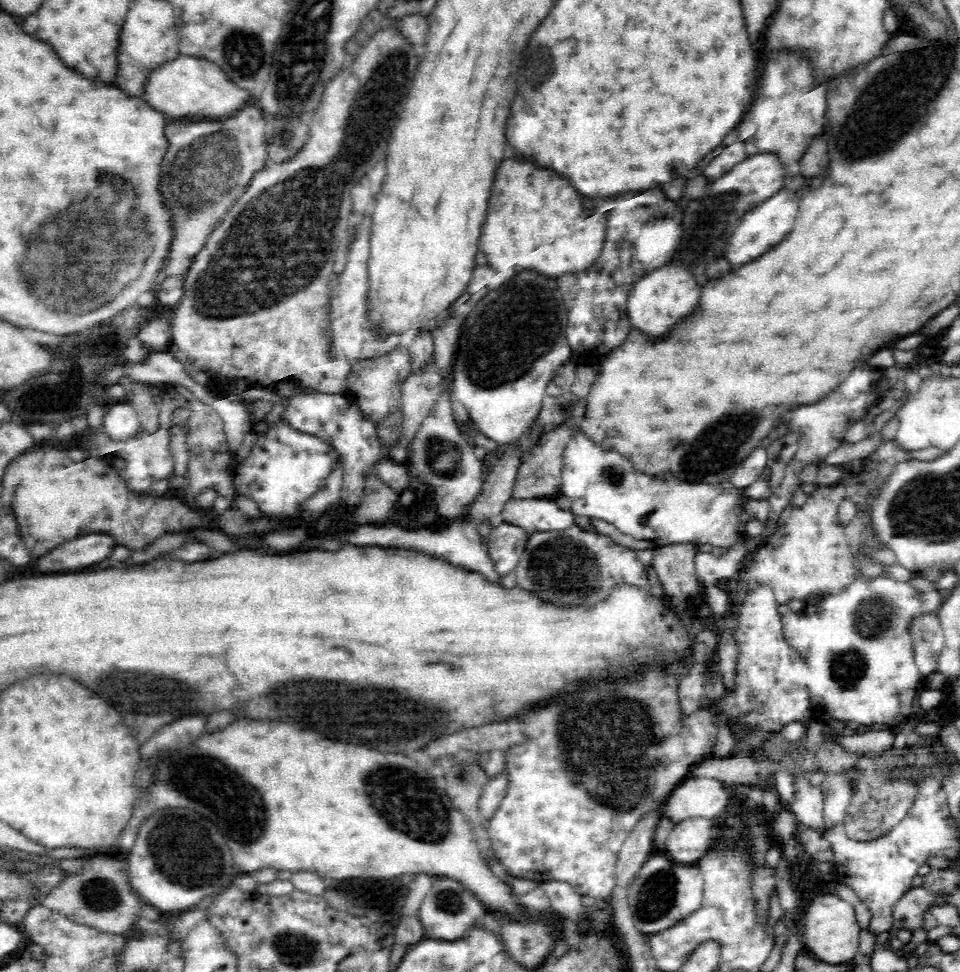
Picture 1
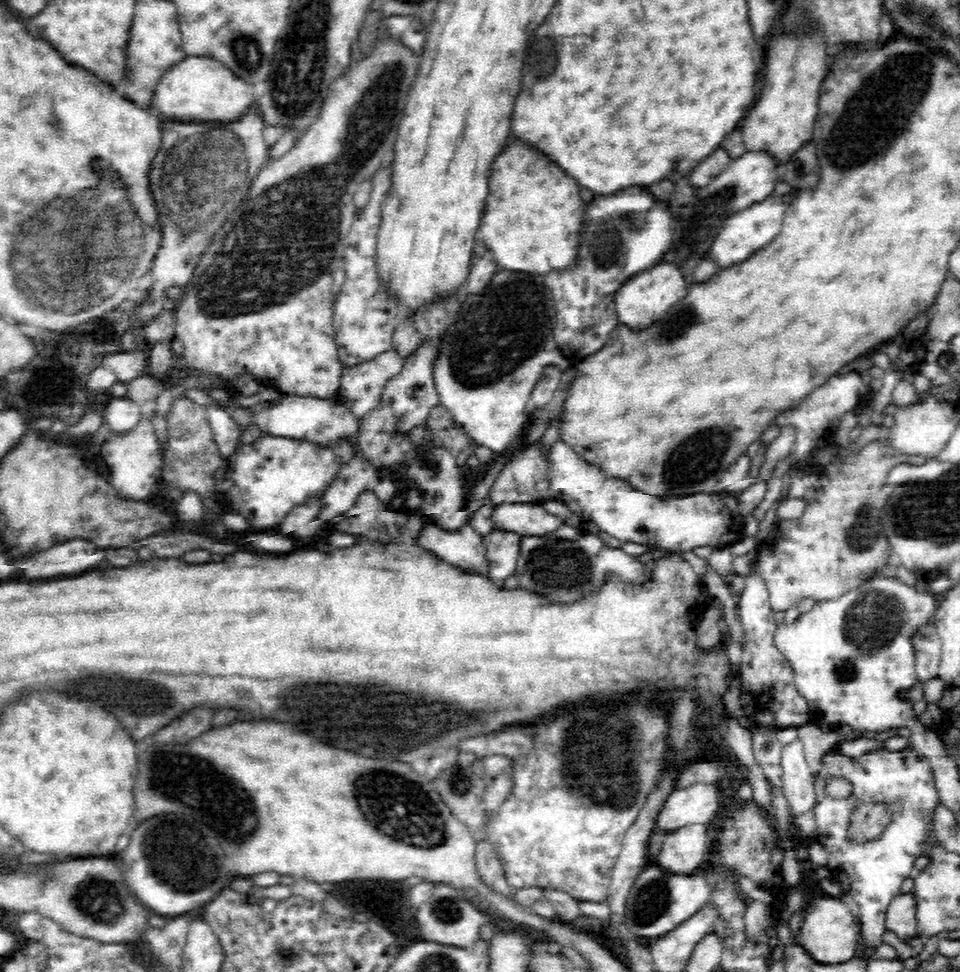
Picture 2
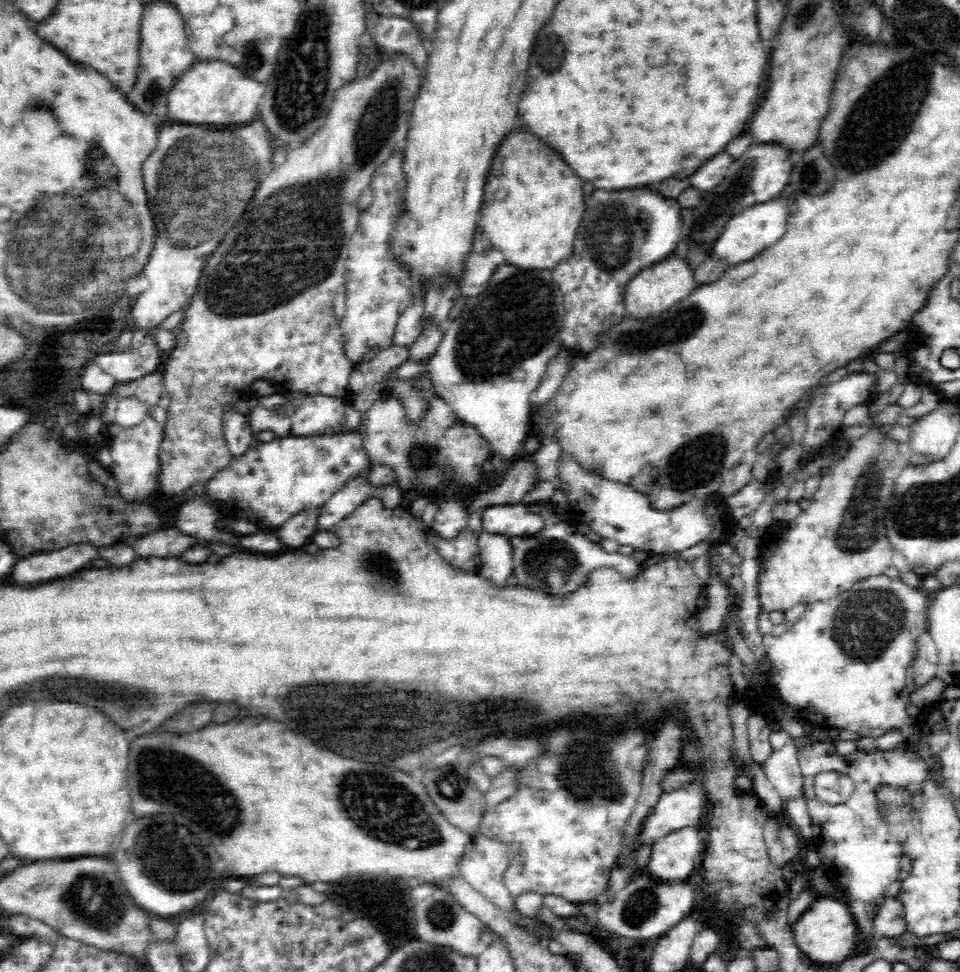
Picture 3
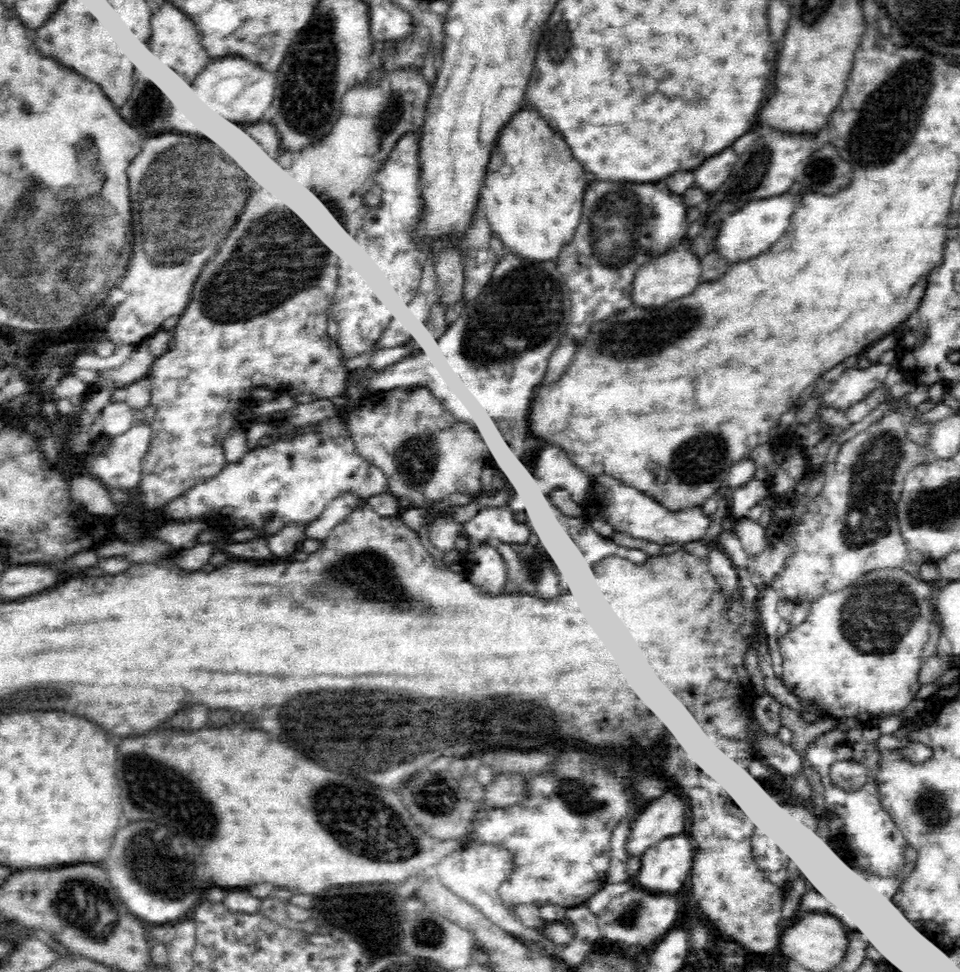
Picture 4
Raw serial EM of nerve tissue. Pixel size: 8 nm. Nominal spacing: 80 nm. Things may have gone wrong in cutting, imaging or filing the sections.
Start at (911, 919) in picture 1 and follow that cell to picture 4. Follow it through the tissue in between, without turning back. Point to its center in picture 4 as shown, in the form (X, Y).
(860, 940)

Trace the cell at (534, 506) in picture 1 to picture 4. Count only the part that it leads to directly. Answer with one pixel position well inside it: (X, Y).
(490, 525)

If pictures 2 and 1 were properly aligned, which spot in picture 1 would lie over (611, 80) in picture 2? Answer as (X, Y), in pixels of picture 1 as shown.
(609, 84)

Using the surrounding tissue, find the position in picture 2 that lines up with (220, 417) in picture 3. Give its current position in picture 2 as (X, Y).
(214, 417)

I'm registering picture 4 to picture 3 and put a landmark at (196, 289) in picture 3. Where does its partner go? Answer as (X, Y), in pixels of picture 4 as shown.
(187, 296)

